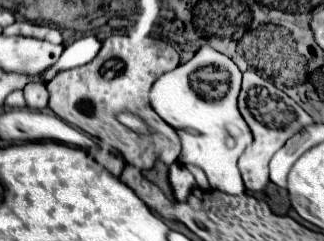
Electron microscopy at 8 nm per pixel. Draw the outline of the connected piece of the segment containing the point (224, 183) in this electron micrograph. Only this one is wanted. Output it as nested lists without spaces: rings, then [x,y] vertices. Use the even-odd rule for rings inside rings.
[[[201,46],[189,62],[179,64],[175,70],[163,74],[155,82],[151,92],[153,110],[163,118],[163,122],[167,122],[177,132],[181,140],[179,162],[203,168],[211,188],[227,192],[227,194],[245,192],[245,186],[241,182],[241,174],[237,168],[237,160],[241,152],[245,150],[245,146],[251,142],[251,132],[247,130],[247,124],[243,122],[241,114],[235,108],[239,86],[241,86],[241,72],[235,66],[235,62],[231,62],[231,58],[227,58],[225,54],[219,54],[211,46]],[[207,64],[213,64],[229,72],[229,90],[219,100],[199,98],[189,84],[189,74],[195,72],[199,66],[207,66]]]

